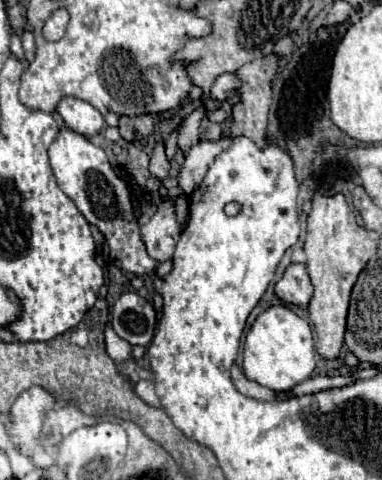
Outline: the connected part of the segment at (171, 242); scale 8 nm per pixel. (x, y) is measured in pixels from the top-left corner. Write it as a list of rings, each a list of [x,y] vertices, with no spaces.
[[[161,202],[157,214],[145,226],[141,226],[139,232],[151,258],[171,258],[181,234],[181,228],[173,212],[173,204]]]

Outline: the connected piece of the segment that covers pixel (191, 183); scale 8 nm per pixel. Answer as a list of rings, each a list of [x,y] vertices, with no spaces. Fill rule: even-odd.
[[[221,136],[219,140],[201,140],[197,142],[189,156],[183,162],[181,168],[181,176],[179,176],[179,186],[183,188],[183,192],[193,192],[205,178],[209,166],[213,164],[213,160],[231,146],[235,138],[233,136]]]

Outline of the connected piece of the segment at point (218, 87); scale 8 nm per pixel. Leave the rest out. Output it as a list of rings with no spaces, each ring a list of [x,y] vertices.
[[[223,74],[215,80],[209,97],[218,101],[227,99],[233,91],[237,92],[241,87],[241,80],[235,74]]]

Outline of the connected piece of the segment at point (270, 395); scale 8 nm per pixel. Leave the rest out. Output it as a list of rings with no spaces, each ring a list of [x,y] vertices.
[[[237,364],[231,366],[231,380],[233,380],[233,384],[237,386],[237,390],[239,390],[241,394],[245,394],[245,396],[251,396],[251,398],[257,398],[257,400],[275,400],[275,398],[277,398],[273,390],[263,388],[263,386],[259,386],[259,384],[253,382],[253,380],[247,380],[245,374],[237,368]]]

